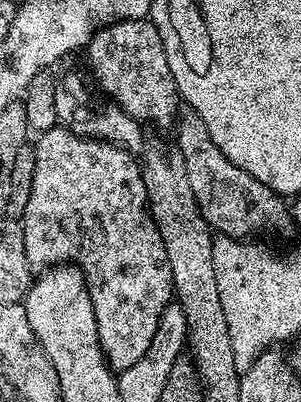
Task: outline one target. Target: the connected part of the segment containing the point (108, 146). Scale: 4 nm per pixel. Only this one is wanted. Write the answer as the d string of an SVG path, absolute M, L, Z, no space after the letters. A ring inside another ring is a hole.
M63 126L52 127L49 131L42 131L36 136L33 156L35 157L35 181L31 181L31 197L27 201L27 209L23 216L23 246L27 248L27 265L30 272L40 273L58 265L72 265L83 273L85 284L93 297L93 308L99 329L99 345L103 349L109 368L115 373L131 369L147 349L151 349L151 341L159 329L159 321L165 310L174 302L173 278L171 265L167 261L167 249L163 249L163 237L159 237L159 229L149 212L147 193L141 176L141 163L130 152L122 151L114 143L102 143L100 139L82 139L81 136L71 133Z

